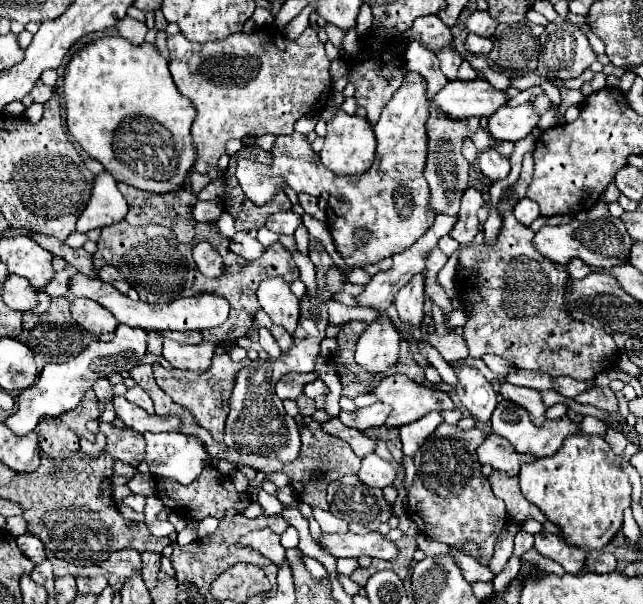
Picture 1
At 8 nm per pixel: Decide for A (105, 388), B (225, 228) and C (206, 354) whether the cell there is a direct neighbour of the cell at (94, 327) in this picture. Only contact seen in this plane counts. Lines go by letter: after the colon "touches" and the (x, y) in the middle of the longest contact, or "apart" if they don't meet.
A: apart
B: apart
C: apart

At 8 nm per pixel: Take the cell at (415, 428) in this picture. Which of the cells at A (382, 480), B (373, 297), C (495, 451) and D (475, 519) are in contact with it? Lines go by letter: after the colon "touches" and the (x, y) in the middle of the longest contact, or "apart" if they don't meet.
A: apart
B: apart
C: apart
D: touches (426, 439)

